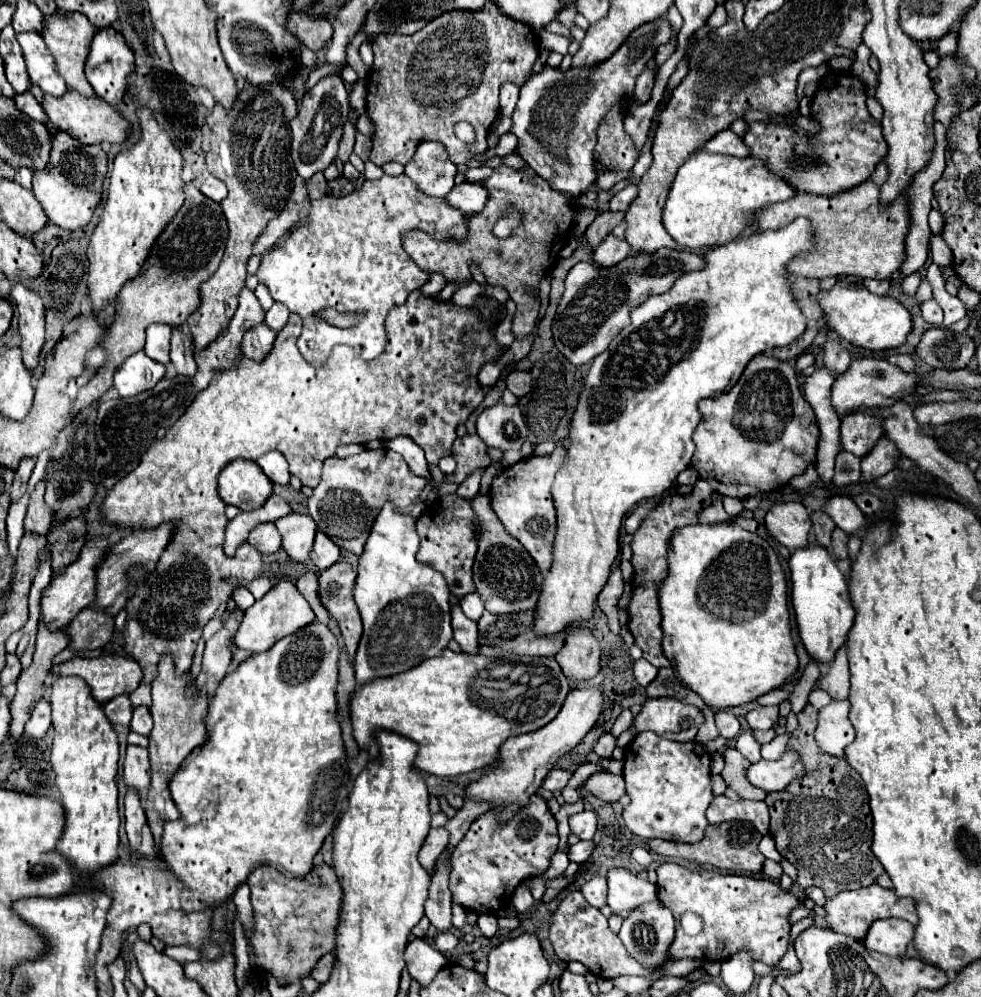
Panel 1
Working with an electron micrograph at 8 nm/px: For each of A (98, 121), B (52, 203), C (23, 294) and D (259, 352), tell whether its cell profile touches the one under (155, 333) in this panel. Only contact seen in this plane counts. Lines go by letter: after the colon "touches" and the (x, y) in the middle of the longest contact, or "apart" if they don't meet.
A: apart
B: apart
C: apart
D: apart

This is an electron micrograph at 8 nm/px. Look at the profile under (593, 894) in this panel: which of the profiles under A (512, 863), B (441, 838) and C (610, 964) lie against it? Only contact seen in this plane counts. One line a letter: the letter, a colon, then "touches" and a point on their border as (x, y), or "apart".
A: apart
B: apart
C: touches (587, 901)

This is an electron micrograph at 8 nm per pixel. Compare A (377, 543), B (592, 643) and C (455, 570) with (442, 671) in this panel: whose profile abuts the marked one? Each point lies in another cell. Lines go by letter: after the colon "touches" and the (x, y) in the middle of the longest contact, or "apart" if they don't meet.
A: touches (404, 670)
B: touches (561, 670)
C: apart

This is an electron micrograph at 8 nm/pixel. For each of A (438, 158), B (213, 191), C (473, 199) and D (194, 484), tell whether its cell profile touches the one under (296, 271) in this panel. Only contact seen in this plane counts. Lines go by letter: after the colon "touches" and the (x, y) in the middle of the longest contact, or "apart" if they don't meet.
A: touches (422, 190)
B: apart
C: touches (455, 207)
D: touches (348, 344)

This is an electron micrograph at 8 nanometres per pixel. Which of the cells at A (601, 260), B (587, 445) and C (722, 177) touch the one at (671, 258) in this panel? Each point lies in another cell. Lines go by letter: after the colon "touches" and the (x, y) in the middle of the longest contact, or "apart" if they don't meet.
A: touches (610, 265)
B: touches (646, 300)
C: touches (689, 249)

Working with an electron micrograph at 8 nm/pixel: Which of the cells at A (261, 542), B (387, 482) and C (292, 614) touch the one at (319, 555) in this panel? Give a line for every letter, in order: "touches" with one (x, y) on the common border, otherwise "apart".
A: apart
B: touches (330, 539)
C: apart

